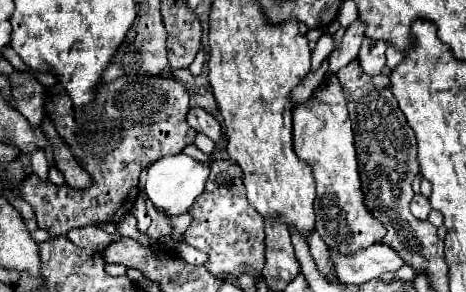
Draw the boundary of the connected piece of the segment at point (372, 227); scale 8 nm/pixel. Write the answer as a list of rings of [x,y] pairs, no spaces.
[[[335,74],[331,78],[325,78],[327,82],[319,84],[315,98],[297,104],[293,108],[293,140],[295,140],[295,154],[305,160],[315,174],[317,182],[317,198],[315,198],[315,228],[325,240],[327,246],[335,246],[341,254],[349,254],[353,250],[365,248],[375,244],[379,238],[383,238],[385,230],[375,218],[371,218],[371,212],[365,210],[363,206],[363,192],[361,192],[361,180],[359,180],[359,170],[357,170],[357,152],[353,144],[353,128],[347,112],[347,102],[343,96],[343,88],[337,80]]]

